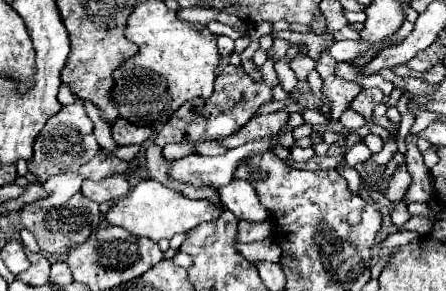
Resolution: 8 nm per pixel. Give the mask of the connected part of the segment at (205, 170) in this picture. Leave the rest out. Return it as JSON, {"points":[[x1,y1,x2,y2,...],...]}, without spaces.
{"points":[[285,125,277,135,269,139,253,139,245,145,229,149,217,157,203,157,203,155,187,155,173,163,173,177,177,181,185,181,191,185,209,185,209,187,223,187,233,181,235,169,239,167,241,159,249,159,249,155,269,151,275,143,279,143,281,135,285,135,291,127]]}

